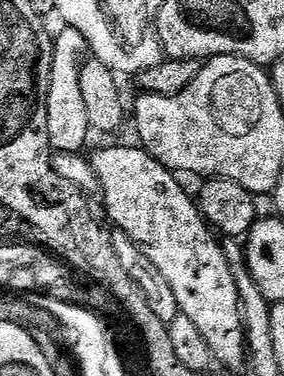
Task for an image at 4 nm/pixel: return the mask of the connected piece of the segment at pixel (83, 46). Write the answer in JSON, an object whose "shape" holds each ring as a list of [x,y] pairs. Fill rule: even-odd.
{"shape":[[[63,27],[60,28],[60,33],[57,32],[53,37],[53,55],[51,56],[51,74],[49,75],[49,87],[47,88],[47,110],[49,111],[49,139],[51,140],[51,148],[55,153],[83,153],[86,150],[87,136],[92,136],[93,130],[89,123],[89,114],[85,111],[85,99],[81,95],[81,71],[80,65],[83,64],[85,58],[89,53],[89,46],[87,41],[81,35],[81,31],[78,27]]]}

